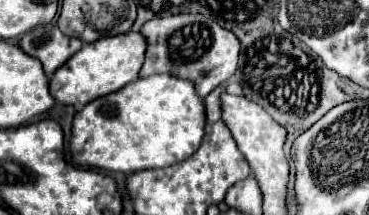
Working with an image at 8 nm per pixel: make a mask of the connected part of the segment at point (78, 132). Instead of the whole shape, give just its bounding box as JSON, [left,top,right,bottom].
[71,74,205,172]

